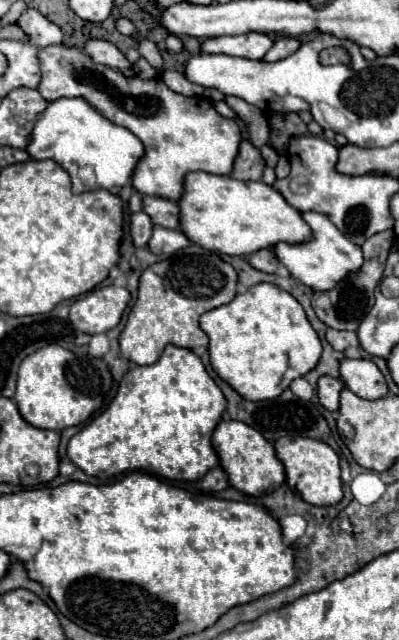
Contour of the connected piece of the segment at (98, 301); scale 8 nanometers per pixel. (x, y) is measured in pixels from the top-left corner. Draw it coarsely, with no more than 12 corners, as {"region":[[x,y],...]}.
{"region":[[120,286],[96,288],[70,306],[78,332],[118,326],[130,302]]}

